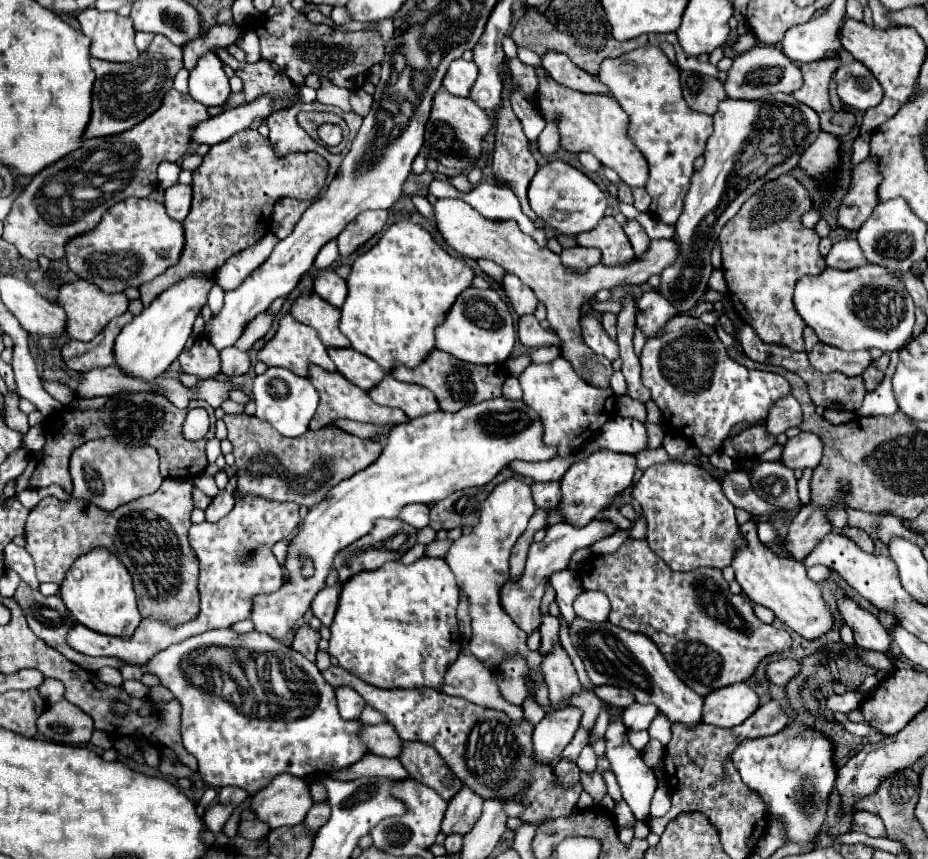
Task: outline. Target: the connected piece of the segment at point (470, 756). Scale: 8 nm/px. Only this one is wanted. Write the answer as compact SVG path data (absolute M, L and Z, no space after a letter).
M336 666L324 670L322 676L334 688L350 686L356 690L366 704L374 706L388 718L402 740L424 742L436 748L462 784L480 798L512 798L524 804L526 812L520 814L522 822L542 822L548 818L568 816L576 808L582 784L578 782L572 788L566 788L556 780L550 764L536 764L532 748L534 724L530 724L526 718L512 722L500 710L482 708L472 702L464 702L464 698L440 694L438 690L376 690L374 686L352 678L352 674Z

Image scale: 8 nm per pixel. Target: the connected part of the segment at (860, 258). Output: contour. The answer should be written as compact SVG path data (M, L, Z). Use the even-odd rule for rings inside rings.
M840 240L826 256L826 264L836 270L852 270L868 262L864 262L864 254L860 254L860 246L856 240Z

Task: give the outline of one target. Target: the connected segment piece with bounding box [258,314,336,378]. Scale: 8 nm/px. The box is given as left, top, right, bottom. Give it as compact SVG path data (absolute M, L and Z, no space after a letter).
M290 314L282 318L280 322L280 328L276 332L276 336L258 352L258 358L266 364L266 366L278 366L278 368L288 368L290 372L298 374L298 376L304 376L308 378L308 368L310 366L318 366L318 368L324 368L328 372L336 372L336 366L334 362L330 360L328 352L326 352L326 346L322 344L318 332L306 324L300 324L296 322Z

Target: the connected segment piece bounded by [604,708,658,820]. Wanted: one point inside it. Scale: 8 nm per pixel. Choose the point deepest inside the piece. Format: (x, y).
(637, 781)

